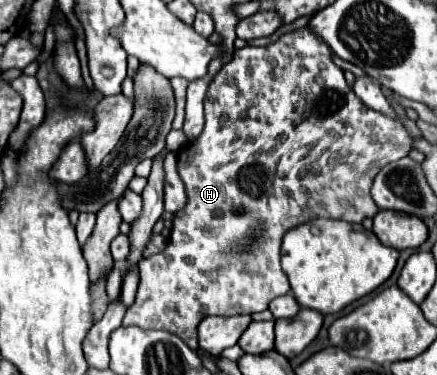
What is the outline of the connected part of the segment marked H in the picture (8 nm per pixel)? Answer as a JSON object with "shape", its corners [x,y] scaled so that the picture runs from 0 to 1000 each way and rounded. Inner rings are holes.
{"shape":[[[696,72],[682,83],[659,83],[659,88],[641,93],[636,109],[627,109],[609,125],[540,131],[535,157],[503,184],[503,195],[490,205],[485,227],[476,232],[476,248],[467,264],[467,307],[471,307],[471,328],[467,328],[458,365],[439,381],[416,387],[416,397],[403,408],[407,413],[407,461],[426,493],[430,541],[421,557],[412,557],[398,573],[384,659],[371,675],[334,685],[320,696],[320,712],[316,712],[320,717],[320,760],[316,760],[311,803],[288,829],[284,856],[279,856],[284,872],[311,867],[325,877],[389,883],[389,888],[407,893],[444,936],[453,931],[449,872],[462,856],[462,845],[476,845],[476,840],[577,840],[590,829],[609,829],[627,792],[664,781],[659,739],[641,712],[641,648],[645,648],[645,632],[654,627],[659,611],[691,600],[691,595],[723,584],[723,579],[787,584],[796,595],[828,595],[833,579],[856,579],[865,568],[865,552],[847,525],[847,493],[860,472],[860,461],[879,440],[920,424],[943,397],[943,371],[938,371],[934,349],[911,323],[902,323],[865,296],[842,291],[810,253],[810,243],[796,232],[796,221],[787,211],[787,189],[764,168],[760,131],[746,120],[746,109],[737,99],[728,99],[719,83],[709,83],[709,72]]]}

